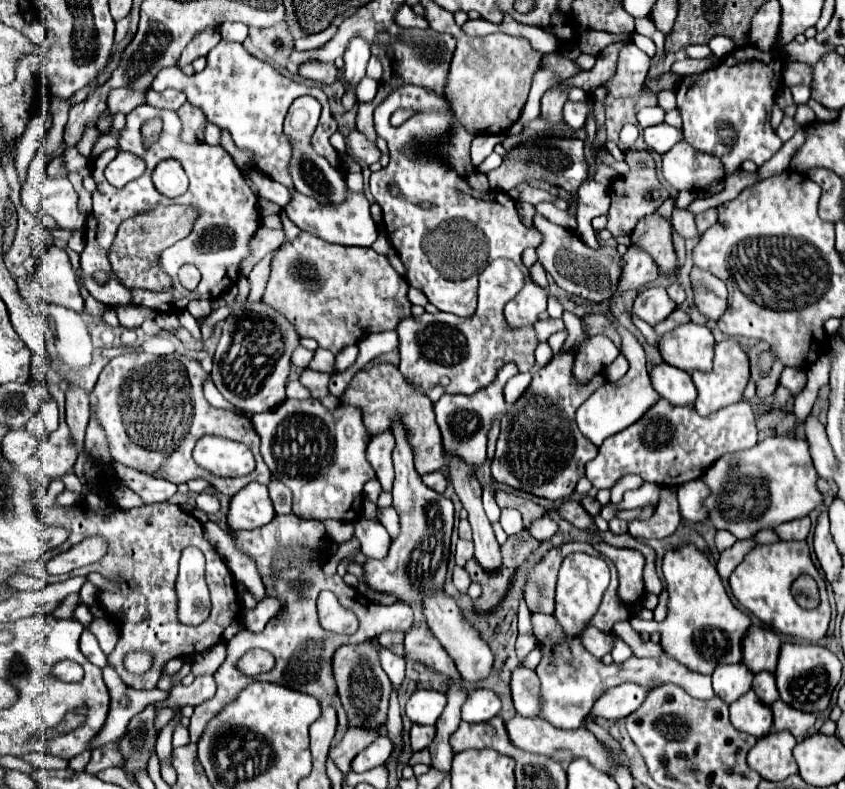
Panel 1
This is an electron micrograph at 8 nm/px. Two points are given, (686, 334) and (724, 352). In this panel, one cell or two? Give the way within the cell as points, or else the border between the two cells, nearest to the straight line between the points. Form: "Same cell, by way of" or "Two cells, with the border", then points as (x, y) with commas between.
Two cells, with the border (691, 374), (695, 371), (709, 372), (712, 369), (712, 362), (714, 359), (714, 346), (716, 345), (716, 343)

